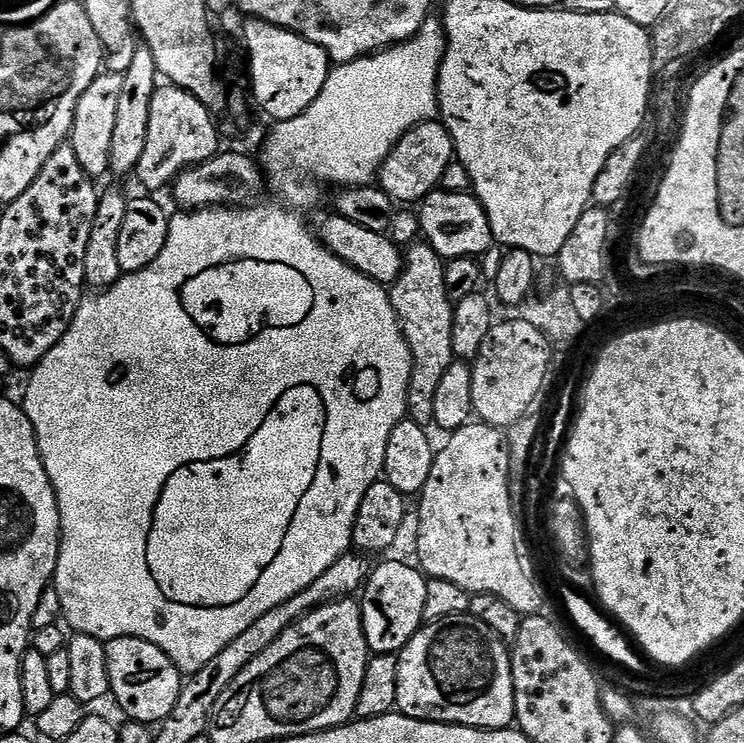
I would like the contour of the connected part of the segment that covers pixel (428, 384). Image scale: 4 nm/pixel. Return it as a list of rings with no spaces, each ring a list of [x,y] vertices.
[[[416,242],[407,249],[404,257],[404,272],[391,285],[390,295],[396,316],[400,320],[400,329],[404,331],[404,337],[408,343],[408,349],[412,352],[412,377],[408,387],[407,419],[423,426],[431,425],[434,421],[434,397],[438,386],[442,382],[442,374],[454,362],[452,347],[450,346],[450,330],[454,330],[452,310],[454,302],[448,297],[446,290],[446,274],[444,257],[440,256],[426,242]]]

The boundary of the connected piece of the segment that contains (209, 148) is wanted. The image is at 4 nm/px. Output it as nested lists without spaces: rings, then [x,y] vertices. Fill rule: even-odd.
[[[175,86],[157,87],[150,104],[149,118],[150,126],[146,130],[146,147],[142,149],[142,158],[138,158],[138,166],[134,173],[135,179],[140,179],[141,186],[152,191],[149,193],[156,194],[159,188],[167,189],[181,172],[194,168],[197,164],[205,164],[221,151],[222,135],[213,113],[208,112],[206,106],[202,106],[202,102],[198,102],[198,98],[194,98],[194,94],[186,90]]]

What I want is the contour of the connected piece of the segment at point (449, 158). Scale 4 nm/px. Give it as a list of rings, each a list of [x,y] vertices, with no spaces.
[[[439,119],[427,120],[426,123],[409,130],[394,146],[392,153],[384,159],[384,165],[380,168],[378,186],[391,200],[395,200],[397,205],[416,206],[431,192],[437,191],[443,185],[446,166],[450,166],[452,163],[454,163],[452,136]]]

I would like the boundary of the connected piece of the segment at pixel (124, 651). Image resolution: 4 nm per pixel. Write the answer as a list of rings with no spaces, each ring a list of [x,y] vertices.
[[[123,636],[107,641],[106,662],[110,666],[111,699],[125,712],[129,721],[159,725],[172,715],[174,706],[180,697],[182,674],[170,662],[168,655],[158,646],[142,638]]]

